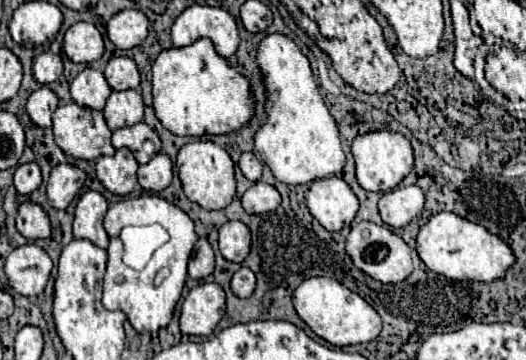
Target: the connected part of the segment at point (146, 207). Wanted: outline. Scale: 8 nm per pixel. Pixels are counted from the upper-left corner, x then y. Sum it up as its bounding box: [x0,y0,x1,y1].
[102,194,198,332]

